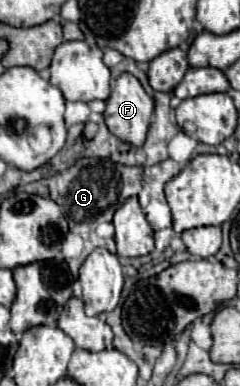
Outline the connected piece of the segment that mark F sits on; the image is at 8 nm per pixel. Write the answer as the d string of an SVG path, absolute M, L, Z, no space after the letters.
M123 73L107 99L103 113L107 129L135 147L145 143L149 121L153 115L153 99L145 93L139 79L131 73Z

